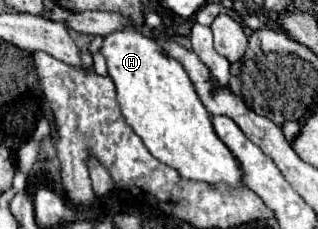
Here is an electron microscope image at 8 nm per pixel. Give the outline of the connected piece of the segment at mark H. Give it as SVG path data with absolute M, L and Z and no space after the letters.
M136 30L108 34L100 52L106 56L108 76L116 84L122 116L154 158L172 166L186 180L198 180L210 186L244 186L238 160L234 160L230 148L218 140L212 126L212 114L202 106L180 62L170 58L154 40Z

